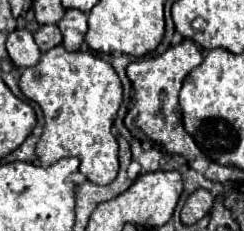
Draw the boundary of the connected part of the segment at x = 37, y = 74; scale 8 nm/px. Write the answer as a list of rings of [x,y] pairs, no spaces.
[[[62,44],[44,52],[40,62],[22,72],[18,82],[22,94],[44,112],[44,132],[36,144],[42,166],[66,156],[80,160],[80,172],[94,184],[106,186],[118,176],[118,142],[112,136],[112,122],[122,104],[122,84],[114,68],[92,52],[68,52]]]

